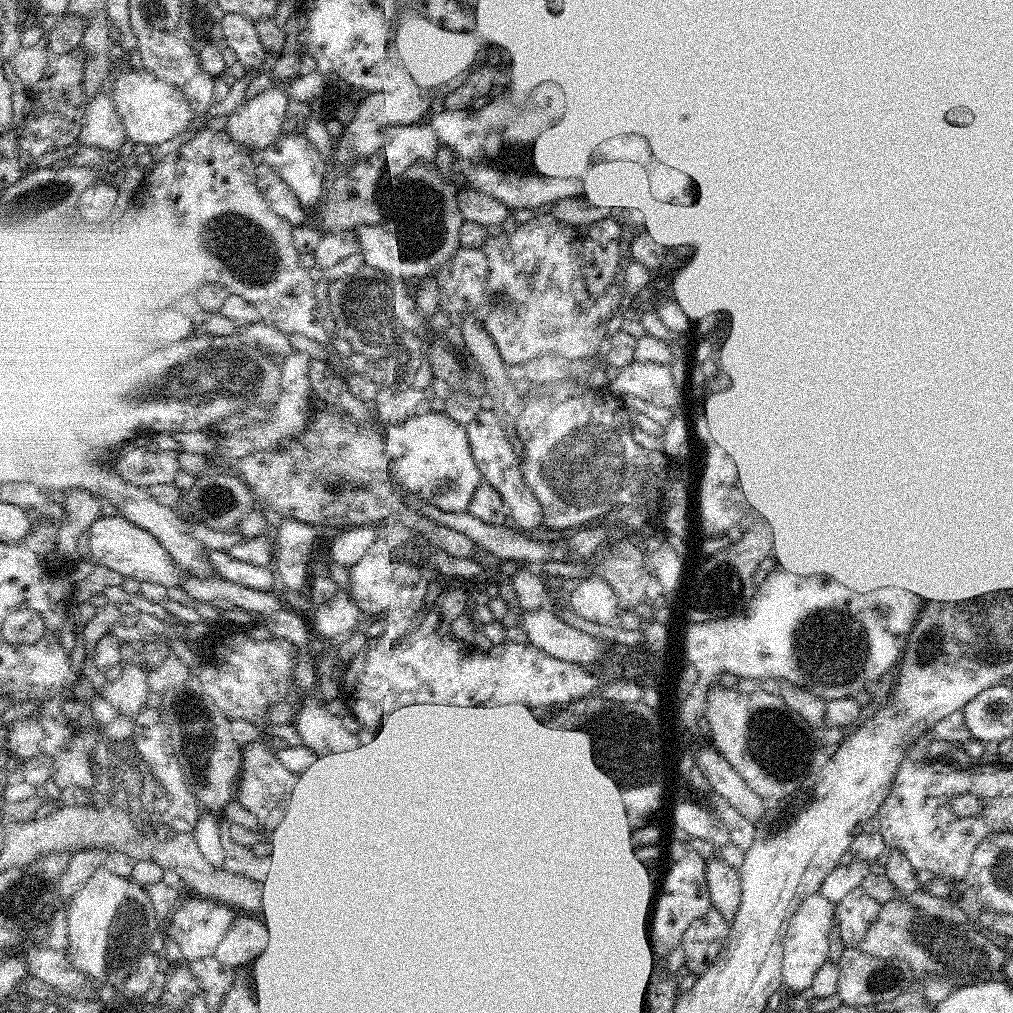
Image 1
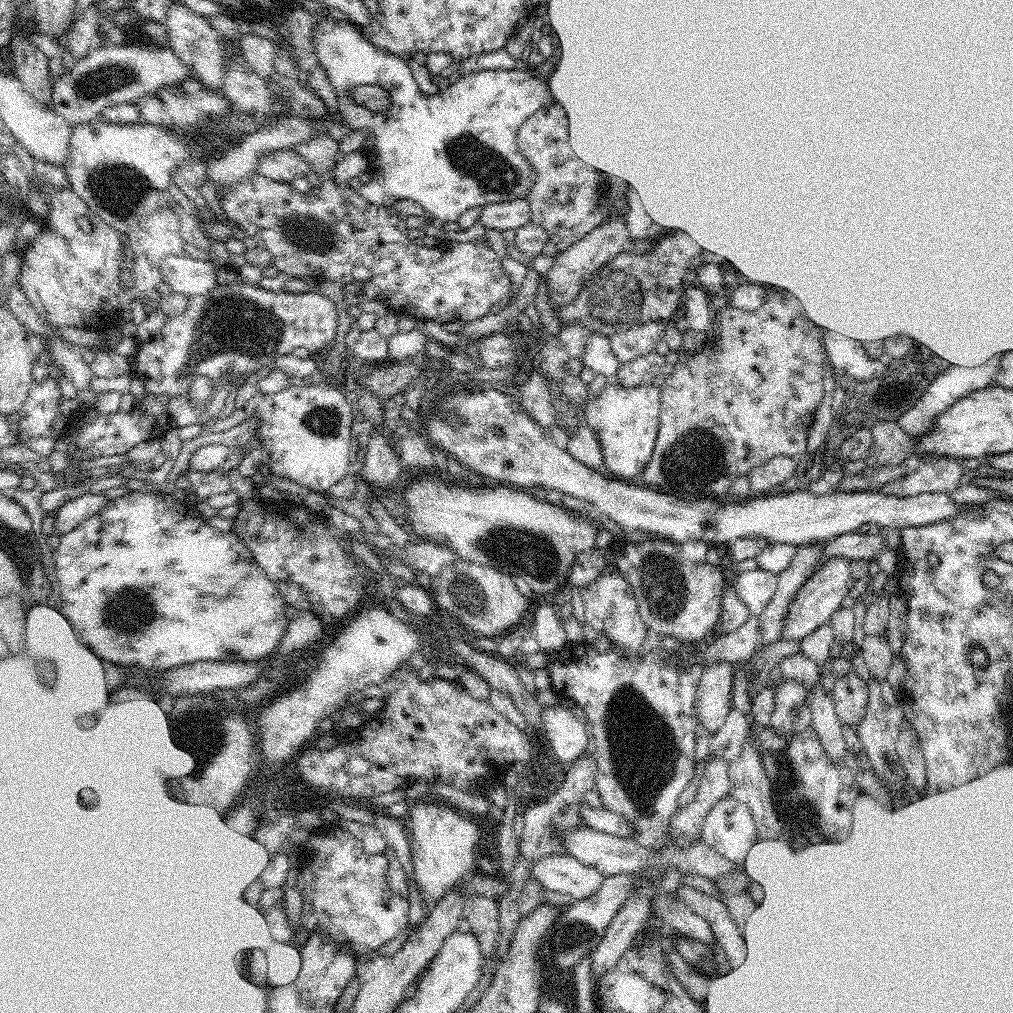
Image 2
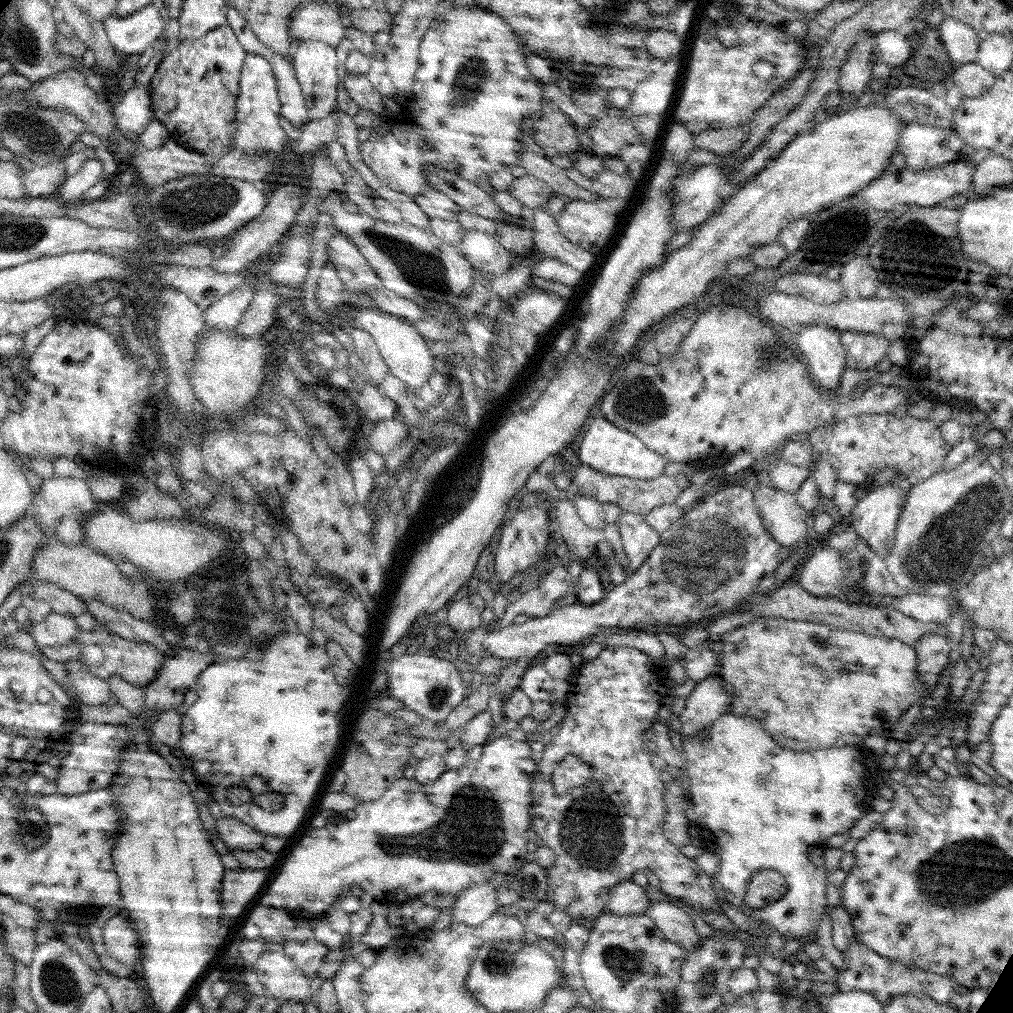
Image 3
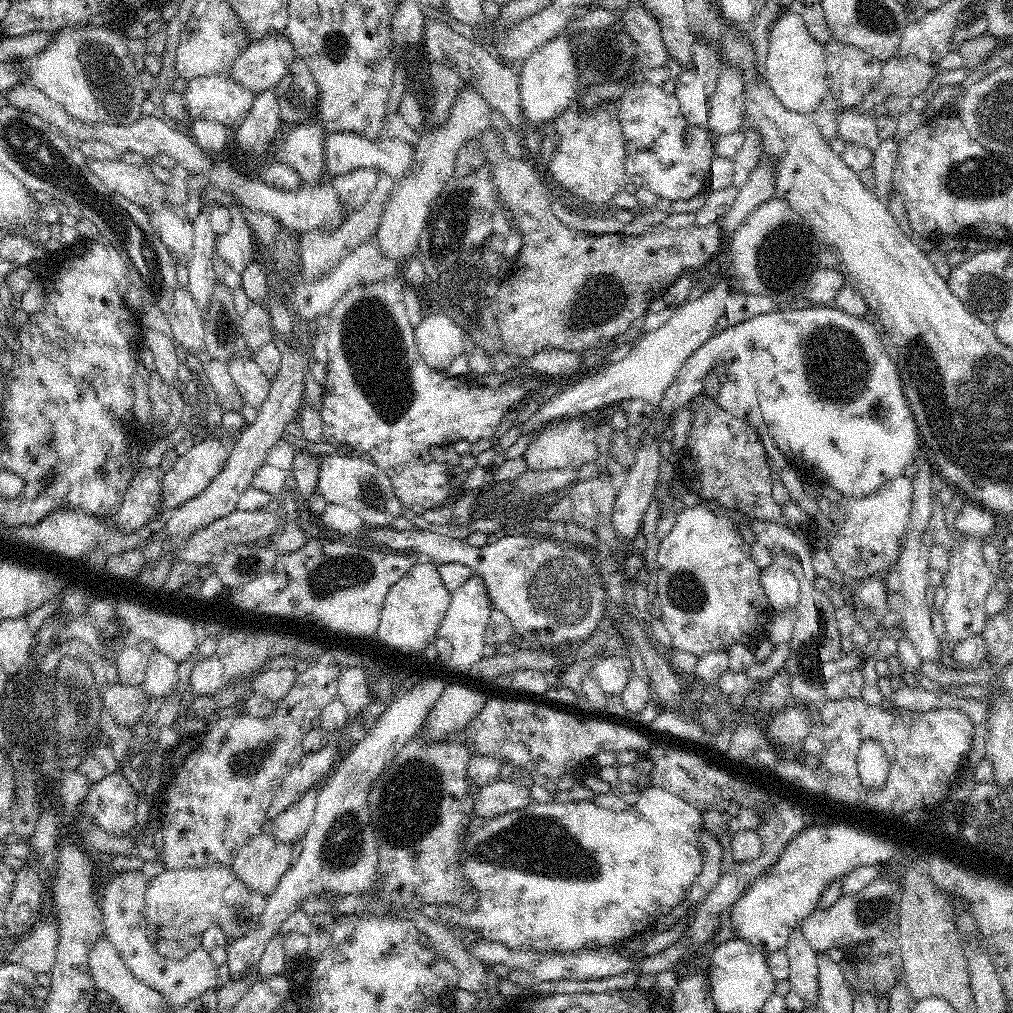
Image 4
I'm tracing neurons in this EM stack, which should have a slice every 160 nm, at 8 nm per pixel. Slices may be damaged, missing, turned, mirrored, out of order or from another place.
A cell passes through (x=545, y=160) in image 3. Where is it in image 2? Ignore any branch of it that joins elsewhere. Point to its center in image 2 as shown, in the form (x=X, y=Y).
(x=824, y=716)

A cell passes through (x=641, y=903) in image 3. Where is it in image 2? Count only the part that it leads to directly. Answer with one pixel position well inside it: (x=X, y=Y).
(x=281, y=167)

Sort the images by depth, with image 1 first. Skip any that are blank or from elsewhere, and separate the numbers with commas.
1, 4, 2, 3

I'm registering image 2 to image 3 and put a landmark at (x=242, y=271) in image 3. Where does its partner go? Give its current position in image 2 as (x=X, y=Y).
(x=525, y=867)

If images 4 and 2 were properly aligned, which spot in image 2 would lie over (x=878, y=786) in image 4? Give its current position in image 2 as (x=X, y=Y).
(x=117, y=252)

